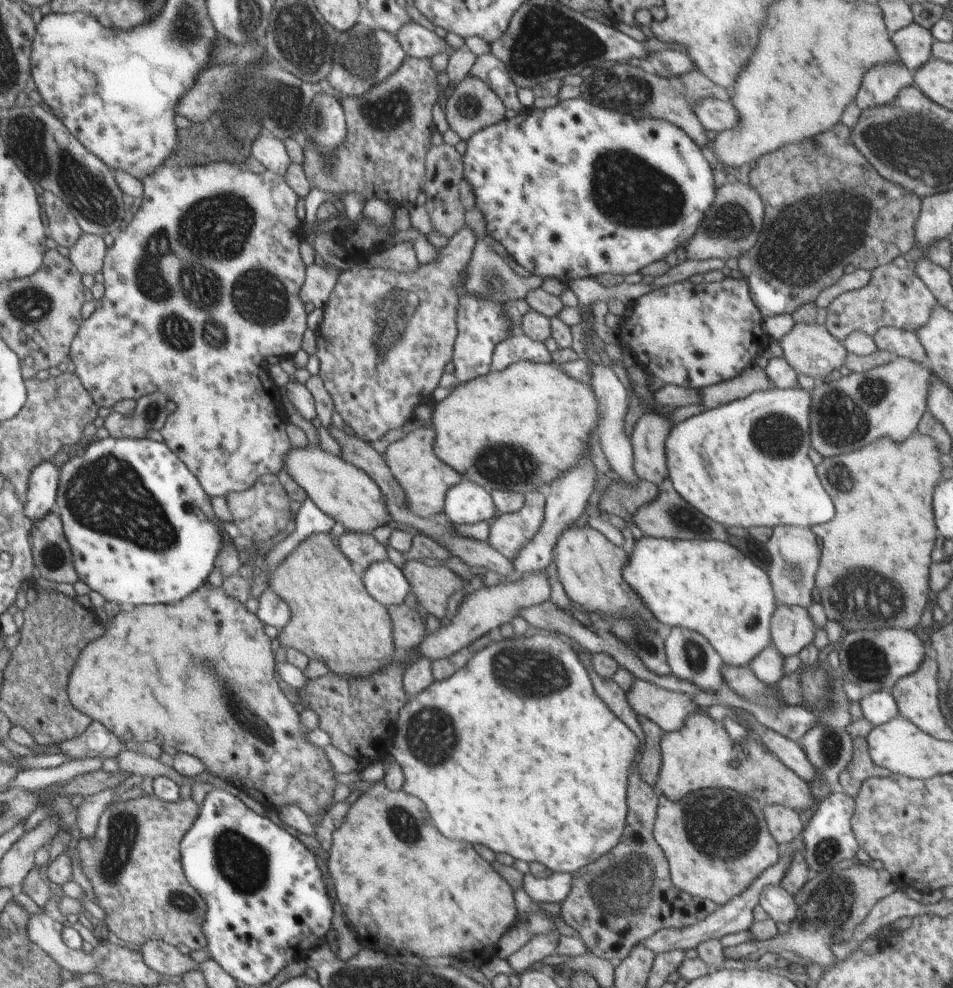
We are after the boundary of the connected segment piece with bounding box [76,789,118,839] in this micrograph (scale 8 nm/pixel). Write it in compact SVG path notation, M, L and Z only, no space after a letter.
M104 790L79 800L76 812L76 828L81 838L92 838L96 834L100 815L117 799L118 791Z

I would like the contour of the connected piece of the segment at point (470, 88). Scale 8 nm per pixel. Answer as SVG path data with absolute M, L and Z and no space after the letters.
M470 74L464 80L454 84L445 97L443 106L449 127L460 136L461 140L466 141L483 128L504 120L507 110L500 97L488 84L484 84L482 80L470 76Z

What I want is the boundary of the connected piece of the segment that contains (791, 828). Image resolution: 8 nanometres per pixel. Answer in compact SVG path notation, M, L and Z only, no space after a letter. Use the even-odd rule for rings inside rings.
M764 804L763 815L770 836L778 844L793 842L805 827L798 811L782 805Z

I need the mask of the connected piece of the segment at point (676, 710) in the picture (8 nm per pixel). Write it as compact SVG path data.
M636 679L626 698L637 716L644 716L665 733L676 732L685 724L688 714L704 711L694 704L694 695L664 690L642 679Z

